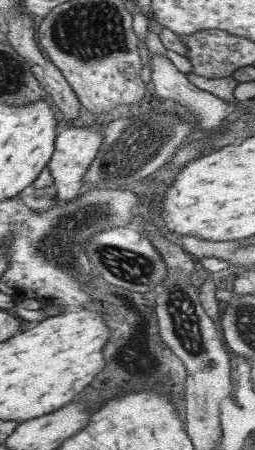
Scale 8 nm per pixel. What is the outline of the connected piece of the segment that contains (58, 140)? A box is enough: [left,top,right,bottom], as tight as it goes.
[48,121,102,201]

